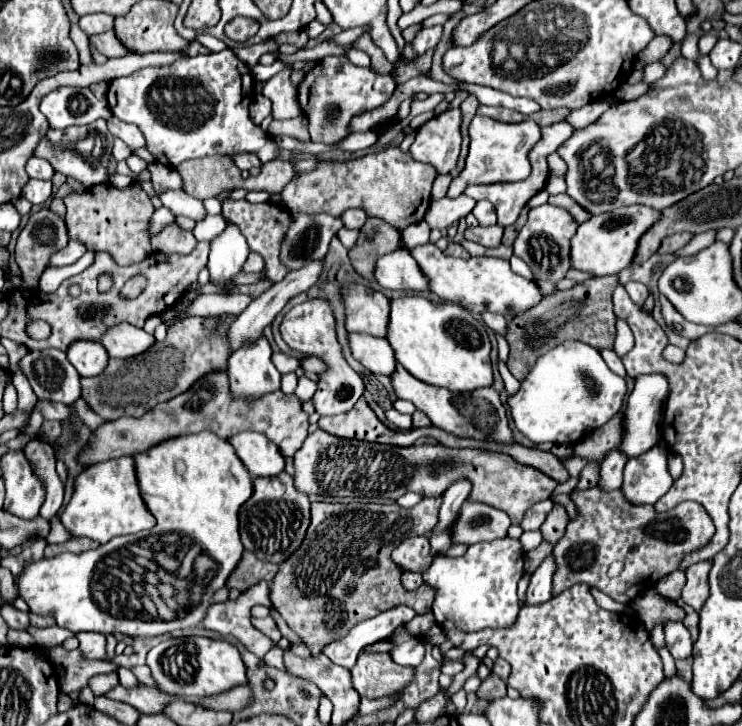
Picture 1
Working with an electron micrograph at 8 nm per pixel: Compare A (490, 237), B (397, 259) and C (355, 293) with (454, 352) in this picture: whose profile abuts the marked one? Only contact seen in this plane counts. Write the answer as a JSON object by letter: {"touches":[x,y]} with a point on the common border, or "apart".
{"A":"apart","B":{"touches":[415,293]},"C":{"touches":[389,318]}}

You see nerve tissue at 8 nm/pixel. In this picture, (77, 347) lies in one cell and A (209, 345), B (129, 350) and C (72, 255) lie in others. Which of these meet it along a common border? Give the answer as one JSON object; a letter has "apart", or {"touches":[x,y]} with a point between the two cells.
{"A":{"touches":[99,373]},"B":{"touches":[105,349]},"C":"apart"}

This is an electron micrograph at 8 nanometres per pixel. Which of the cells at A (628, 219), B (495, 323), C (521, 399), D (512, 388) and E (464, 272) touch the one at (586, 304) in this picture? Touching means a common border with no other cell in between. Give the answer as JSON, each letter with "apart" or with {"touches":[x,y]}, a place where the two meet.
{"A":{"touches":[604,275]},"B":{"touches":[506,328]},"C":{"touches":[556,347]},"D":{"touches":[511,373]},"E":{"touches":[527,309]}}

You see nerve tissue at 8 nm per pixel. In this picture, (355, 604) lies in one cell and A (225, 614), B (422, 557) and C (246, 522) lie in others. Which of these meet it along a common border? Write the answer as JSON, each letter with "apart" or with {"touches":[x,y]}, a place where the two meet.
{"A":{"touches":[269,596]},"B":{"touches":[398,545]},"C":{"touches":[304,536]}}

